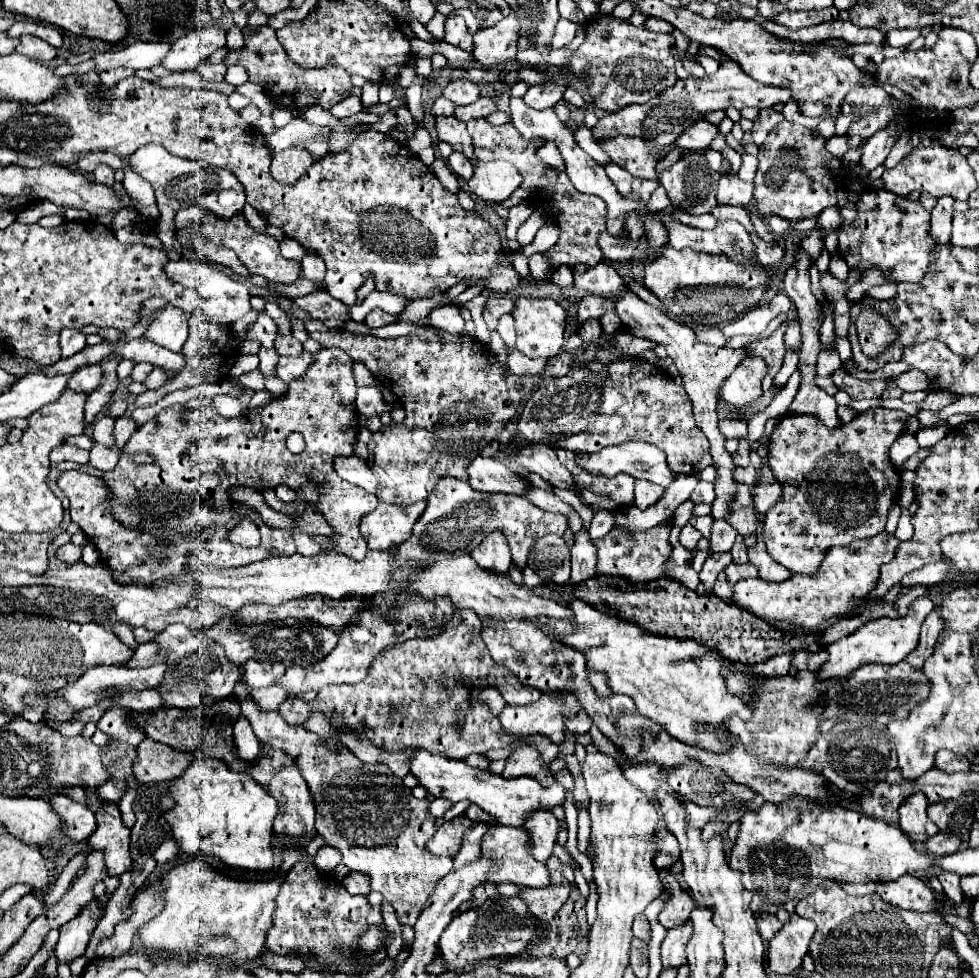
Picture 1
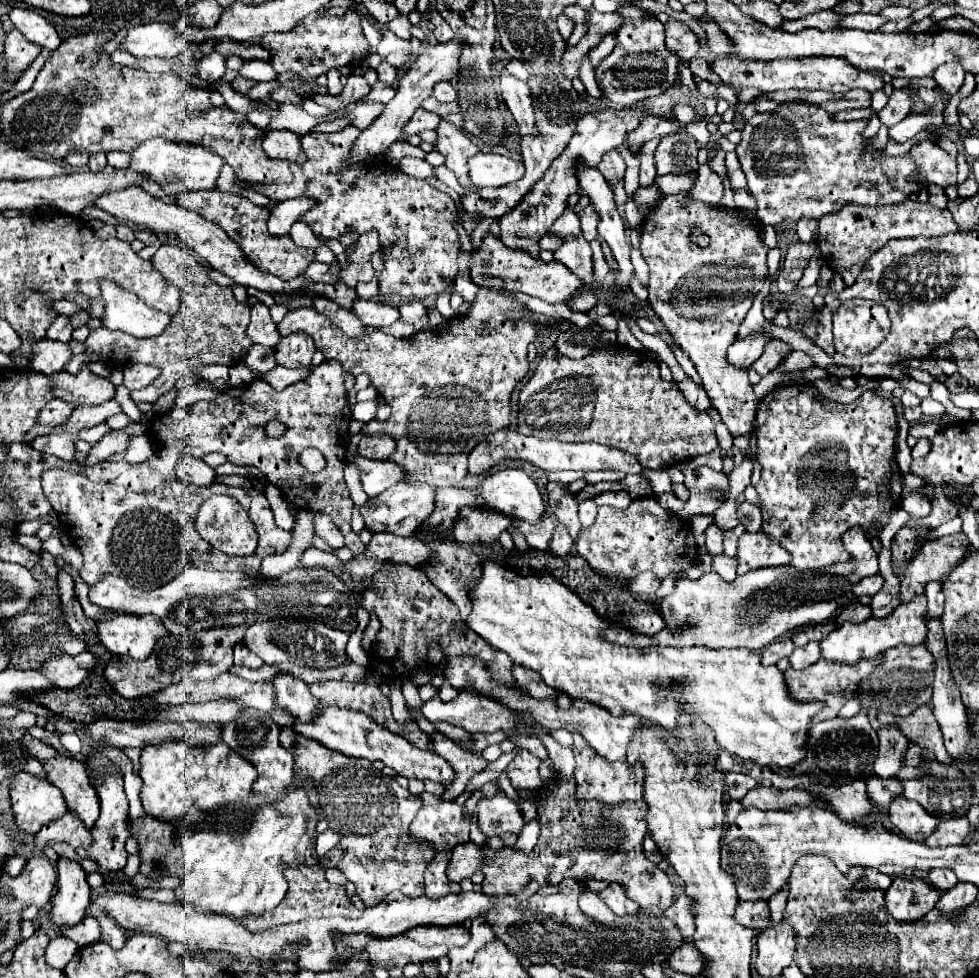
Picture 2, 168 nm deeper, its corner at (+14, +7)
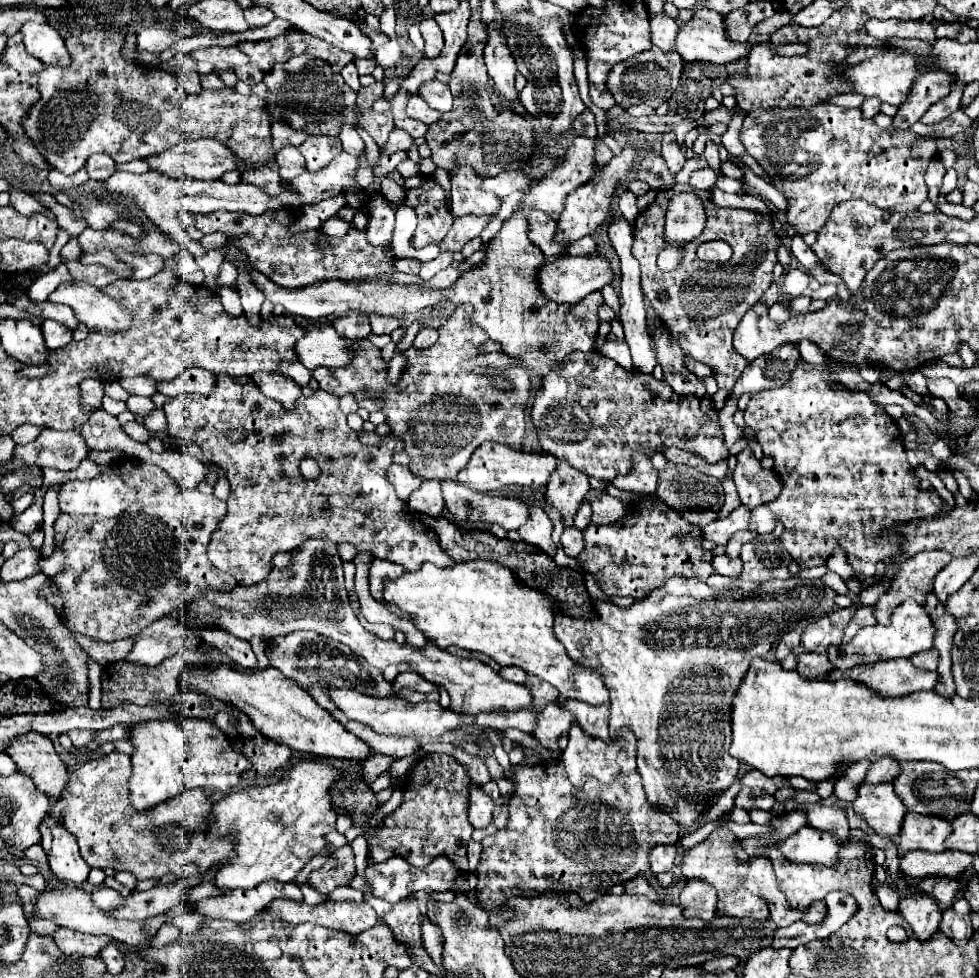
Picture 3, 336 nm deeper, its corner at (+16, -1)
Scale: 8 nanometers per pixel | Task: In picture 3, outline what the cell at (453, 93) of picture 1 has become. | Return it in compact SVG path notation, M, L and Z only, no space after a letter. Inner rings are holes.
M430 80L426 84L420 86L418 96L432 108L438 112L450 112L452 108L452 94L448 84L442 84L440 80Z

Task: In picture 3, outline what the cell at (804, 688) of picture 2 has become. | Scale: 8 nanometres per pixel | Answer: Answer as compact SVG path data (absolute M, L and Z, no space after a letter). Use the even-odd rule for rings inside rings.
M900 658L864 664L860 668L850 668L846 672L832 670L830 678L852 678L884 696L906 696L918 690L934 690L940 676L938 672L916 668L908 658Z

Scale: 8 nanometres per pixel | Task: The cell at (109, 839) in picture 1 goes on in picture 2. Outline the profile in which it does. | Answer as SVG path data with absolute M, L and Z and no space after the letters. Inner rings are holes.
M26 736L26 738L22 740L22 744L28 748L28 752L30 752L32 756L36 756L36 758L44 764L46 774L48 774L48 782L54 784L54 786L58 786L58 788L62 790L68 808L70 808L72 812L76 812L76 816L82 820L82 824L84 824L88 830L94 828L94 824L96 824L96 820L98 820L98 816L100 816L100 800L98 800L98 796L96 796L96 790L92 788L92 784L90 784L90 780L88 780L86 764L82 764L82 762L78 762L78 760L72 760L72 758L60 756L52 746L42 744L40 740L36 740L36 738L32 738L32 736Z

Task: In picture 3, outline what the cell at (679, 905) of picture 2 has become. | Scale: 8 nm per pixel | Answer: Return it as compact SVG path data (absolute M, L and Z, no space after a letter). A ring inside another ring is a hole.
M692 878L686 890L680 894L680 906L684 908L684 916L702 918L710 922L716 916L716 888L700 878Z

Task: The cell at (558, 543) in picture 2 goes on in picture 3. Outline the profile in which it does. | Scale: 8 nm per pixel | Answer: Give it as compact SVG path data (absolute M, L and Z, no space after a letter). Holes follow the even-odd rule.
M566 528L562 534L562 546L568 556L578 556L584 550L584 536L578 528Z

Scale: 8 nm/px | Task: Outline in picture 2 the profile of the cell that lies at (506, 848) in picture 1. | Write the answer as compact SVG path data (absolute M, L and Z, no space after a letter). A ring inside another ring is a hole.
M464 842L454 846L452 858L448 864L448 878L452 882L462 882L464 878L472 878L474 872L482 868L484 860L484 846L476 846L474 842Z

